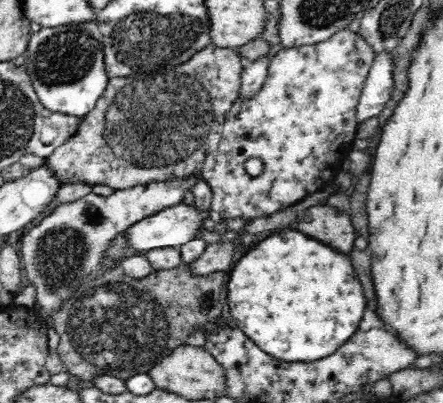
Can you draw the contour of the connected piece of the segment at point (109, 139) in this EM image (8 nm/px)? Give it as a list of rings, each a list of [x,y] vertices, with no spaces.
[[[210,43],[198,50],[185,64],[166,67],[151,73],[109,79],[105,94],[94,109],[81,117],[77,132],[45,159],[44,165],[54,171],[62,185],[78,183],[106,185],[115,191],[148,184],[154,180],[172,180],[188,174],[199,174],[205,158],[217,149],[222,139],[226,114],[239,98],[244,64],[235,48]]]

